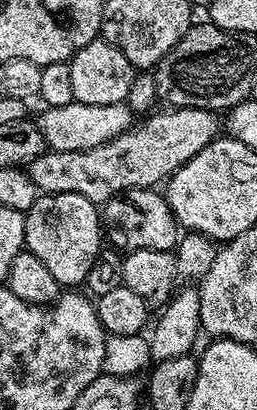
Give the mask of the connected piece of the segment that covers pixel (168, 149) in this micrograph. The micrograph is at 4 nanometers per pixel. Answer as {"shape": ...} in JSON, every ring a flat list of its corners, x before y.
{"shape":[[200,107,163,110,167,111,148,114,144,123,136,122,125,133,113,137,113,141,105,141,105,145,88,151,44,150,32,163,26,164,27,175,42,194,77,193,96,205,129,189,154,188,221,135,221,119,216,112]]}

